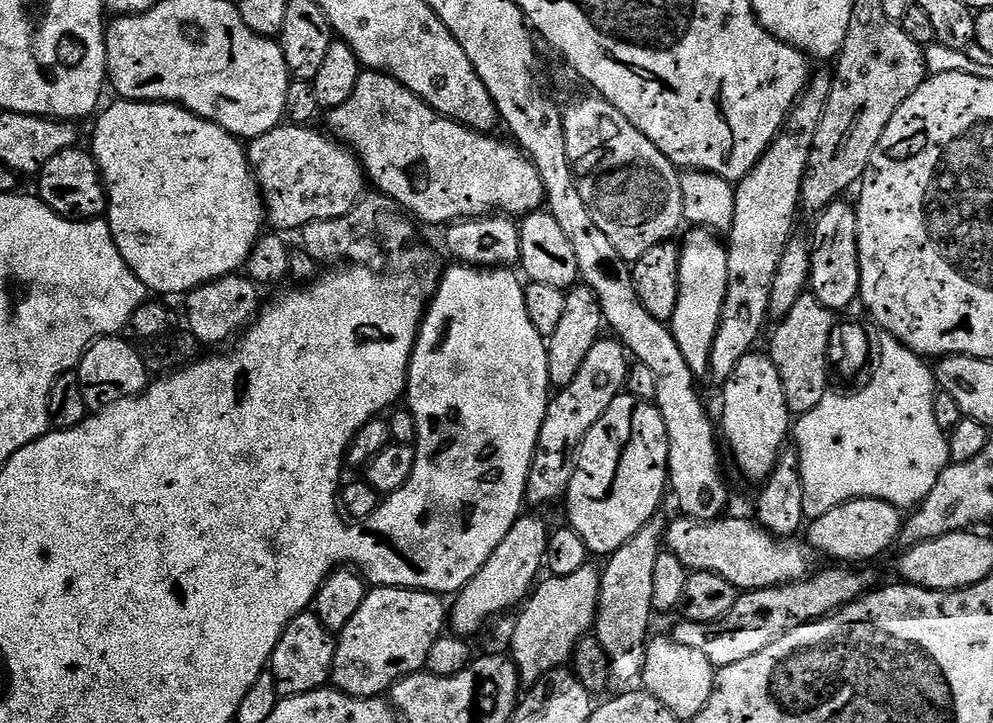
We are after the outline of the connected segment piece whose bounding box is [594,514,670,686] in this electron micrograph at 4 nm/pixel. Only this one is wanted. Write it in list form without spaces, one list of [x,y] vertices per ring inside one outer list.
[[[658,514],[630,542],[618,546],[618,550],[607,557],[600,573],[600,605],[596,611],[594,637],[609,660],[611,679],[621,680],[628,686],[631,680],[639,681],[644,671],[644,655],[648,649],[650,633],[648,627],[654,617],[654,566],[664,544],[664,533],[668,530],[669,517]]]

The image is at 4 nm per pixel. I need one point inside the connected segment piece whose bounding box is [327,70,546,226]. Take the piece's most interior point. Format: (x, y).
(444, 172)

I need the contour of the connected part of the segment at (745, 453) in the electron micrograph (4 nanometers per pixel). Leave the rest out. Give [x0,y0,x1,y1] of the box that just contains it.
[718,351,790,482]

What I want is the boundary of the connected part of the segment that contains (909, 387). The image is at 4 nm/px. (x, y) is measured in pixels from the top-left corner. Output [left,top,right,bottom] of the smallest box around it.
[794,334,949,521]

